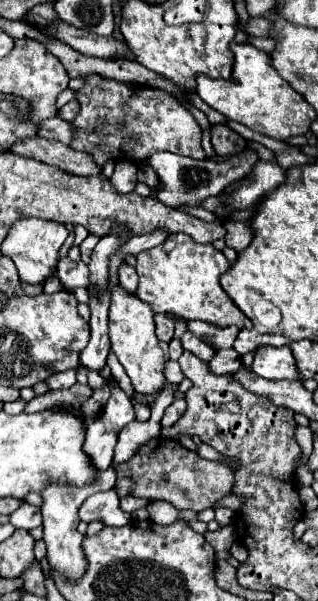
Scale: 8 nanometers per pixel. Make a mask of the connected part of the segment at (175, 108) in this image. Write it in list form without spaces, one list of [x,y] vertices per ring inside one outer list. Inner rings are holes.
[[[87,74],[83,78],[85,84],[75,94],[81,110],[71,122],[75,128],[75,140],[69,142],[69,148],[93,156],[99,168],[109,160],[131,160],[139,164],[151,158],[153,152],[175,152],[197,160],[205,158],[199,124],[193,114],[167,92],[119,82],[101,74]],[[119,154],[123,158],[119,158]]]

